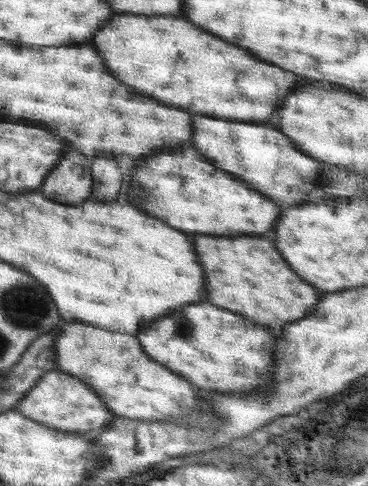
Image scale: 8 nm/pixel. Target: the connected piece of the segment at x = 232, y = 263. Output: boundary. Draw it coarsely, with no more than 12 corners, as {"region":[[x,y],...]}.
{"region":[[193,237],[207,299],[276,334],[321,295],[273,241]]}

